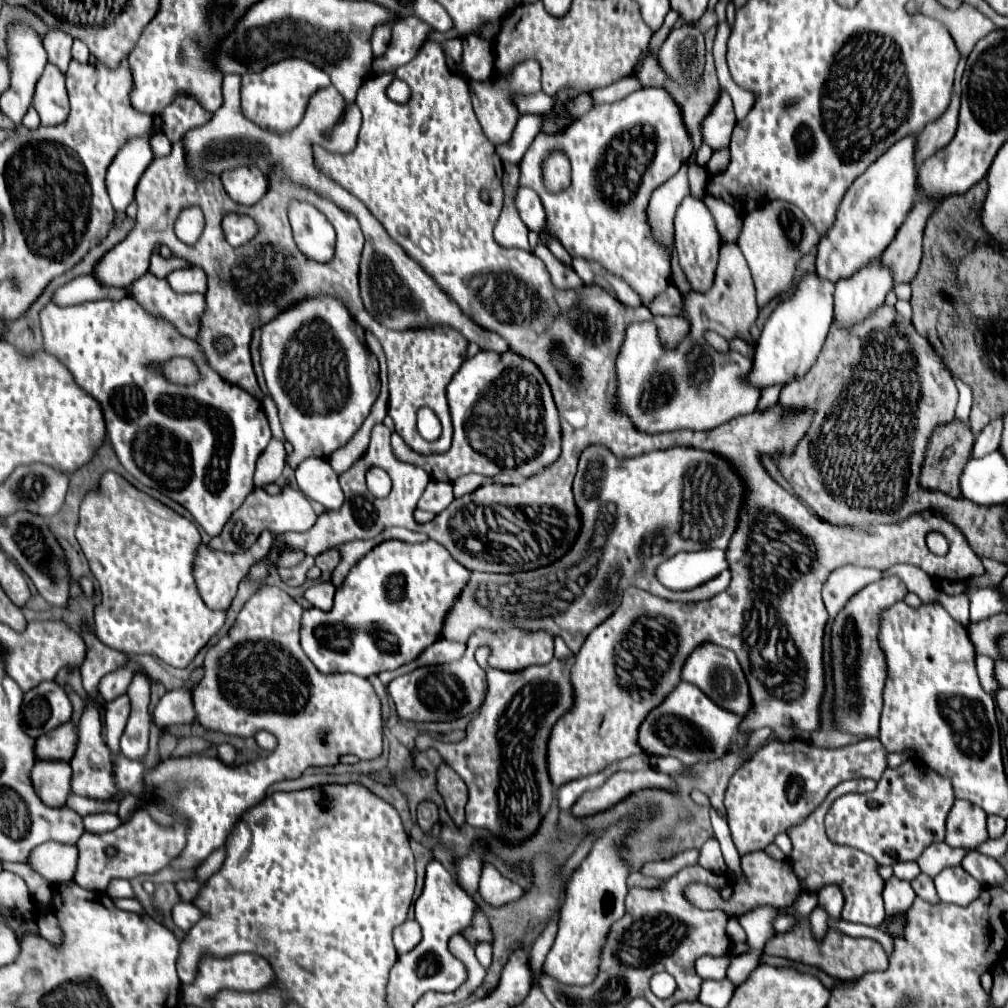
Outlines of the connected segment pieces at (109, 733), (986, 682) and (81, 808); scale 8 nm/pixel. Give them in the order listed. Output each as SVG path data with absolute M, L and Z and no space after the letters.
M121 695L115 701L105 705L105 745L117 757L119 755L119 737L129 719L129 697Z
M985 655L976 656L976 669L981 679L981 685L985 687L985 691L991 691L991 695L995 695L995 691L999 689L997 681L993 679L993 659Z
M71 795L67 799L67 807L77 811L81 817L89 815L89 813L99 813L99 811L111 811L111 813L117 813L117 801L95 801L95 799L85 799L85 797L79 797L79 795Z

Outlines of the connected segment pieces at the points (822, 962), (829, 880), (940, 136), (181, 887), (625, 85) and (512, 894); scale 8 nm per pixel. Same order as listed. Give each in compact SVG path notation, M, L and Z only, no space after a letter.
M801 919L801 925L789 933L777 933L773 939L767 941L765 945L765 955L777 955L777 957L787 957L793 961L801 961L807 965L813 965L817 969L823 969L831 977L836 979L859 979L865 973L871 971L885 971L887 969L887 955L875 939L853 938L833 929L828 928L822 941L815 941L811 927L805 919Z
M853 779L853 781L845 781L845 783L837 785L835 789L829 791L825 801L809 817L805 817L799 825L793 825L787 831L787 835L793 842L793 850L788 860L794 864L794 873L801 883L799 896L803 893L817 893L827 885L837 885L845 897L843 919L853 921L853 923L863 923L869 927L879 925L881 919L885 917L885 907L883 907L885 881L881 879L881 875L877 871L879 863L871 855L865 855L863 851L857 851L853 847L837 847L835 843L831 843L825 835L823 817L837 797L841 797L845 793L867 793L867 791L873 791L875 785L877 783L873 779Z
M953 95L951 105L947 107L945 115L941 119L929 123L919 135L917 135L917 149L915 149L915 163L923 163L933 153L937 153L941 147L945 147L957 129L957 115L959 115L959 97Z
M189 879L189 881L181 881L176 884L176 888L181 895L181 900L186 902L191 902L197 896L197 891L199 891L199 883Z
M625 77L625 79L619 79L619 81L603 87L603 89L595 89L593 91L593 99L595 99L597 105L601 105L601 103L613 103L613 101L623 99L625 95L629 95L629 93L633 93L637 89L641 89L639 81L635 77Z
M485 863L479 893L487 905L499 907L499 899L521 899L523 887L503 887L503 875L491 863Z

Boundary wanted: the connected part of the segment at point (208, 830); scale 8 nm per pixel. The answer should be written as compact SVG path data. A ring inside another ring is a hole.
M261 587L241 609L235 625L229 633L213 645L205 655L205 675L191 687L193 707L197 721L206 729L238 737L252 737L258 731L273 733L279 739L277 749L263 761L251 761L239 767L227 767L217 758L205 756L169 757L157 763L147 775L147 787L157 793L165 781L179 781L183 791L173 805L187 819L187 845L171 861L173 869L195 869L207 859L217 847L221 847L241 817L245 807L253 807L257 799L263 799L267 789L275 781L295 779L309 765L335 765L341 755L353 753L359 759L373 759L381 753L381 705L371 683L353 673L321 673L309 661L299 645L299 621L303 609L279 587Z

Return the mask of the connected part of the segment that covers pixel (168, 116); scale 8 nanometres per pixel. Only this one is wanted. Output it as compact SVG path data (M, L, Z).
M179 95L165 111L161 113L163 119L163 133L171 143L177 143L189 129L201 127L211 119L211 113L207 113L193 97Z

